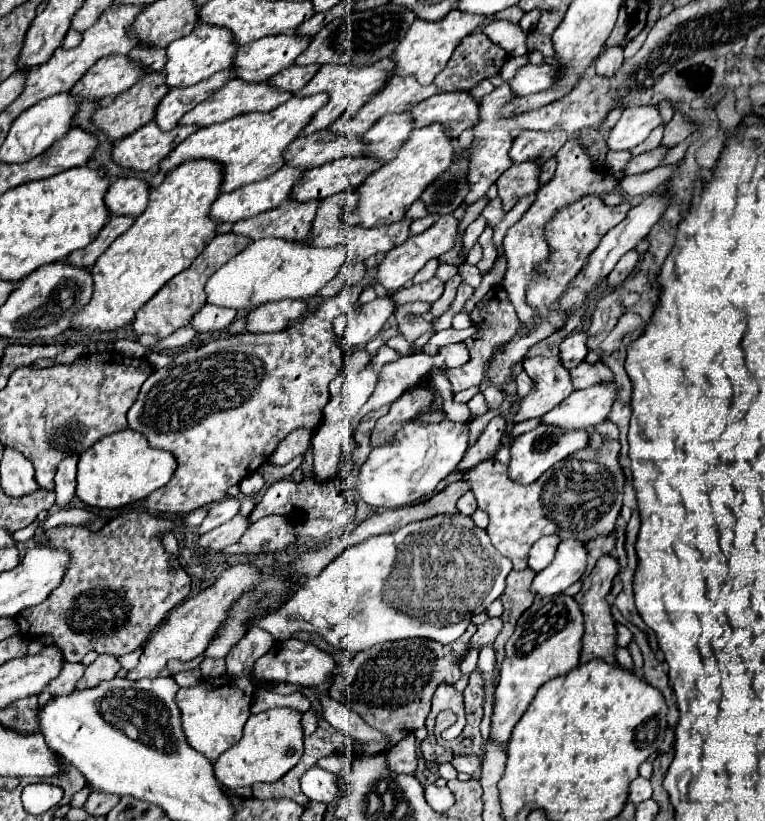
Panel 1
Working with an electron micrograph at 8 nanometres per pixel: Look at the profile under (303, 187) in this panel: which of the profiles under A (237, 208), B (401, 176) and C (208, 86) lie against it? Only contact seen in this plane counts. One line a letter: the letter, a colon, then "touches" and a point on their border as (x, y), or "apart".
A: touches (295, 183)
B: touches (367, 177)
C: apart

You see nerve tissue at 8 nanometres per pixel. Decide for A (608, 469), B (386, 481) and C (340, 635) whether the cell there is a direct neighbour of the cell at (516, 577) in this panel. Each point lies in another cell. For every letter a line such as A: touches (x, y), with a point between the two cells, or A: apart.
A: touches (520, 569)
B: apart
C: touches (504, 582)

